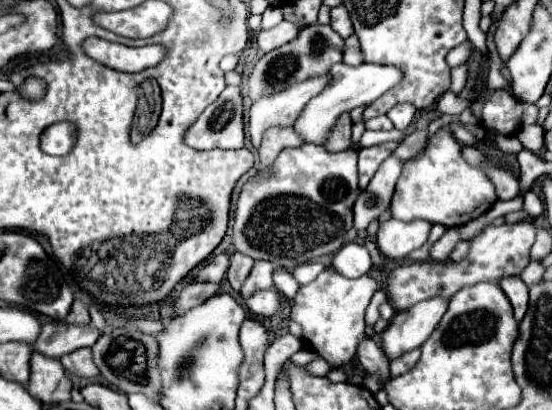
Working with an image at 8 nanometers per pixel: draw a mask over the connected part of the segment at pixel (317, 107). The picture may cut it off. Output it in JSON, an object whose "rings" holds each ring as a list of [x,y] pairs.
{"rings":[[[345,63],[333,65],[329,71],[329,85],[325,87],[325,91],[321,95],[317,95],[315,99],[311,99],[307,103],[307,107],[303,109],[303,113],[299,115],[299,119],[295,121],[297,133],[305,141],[323,141],[329,135],[335,119],[343,111],[351,111],[357,105],[373,103],[383,93],[387,93],[391,87],[395,87],[395,83],[399,83],[399,79],[403,79],[403,71],[399,71],[397,67],[383,67],[377,63],[361,63],[359,67],[351,67]]]}

